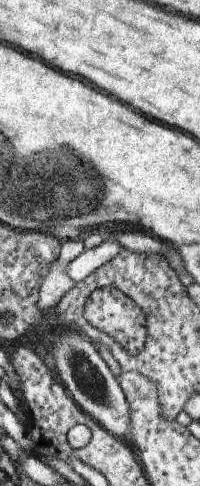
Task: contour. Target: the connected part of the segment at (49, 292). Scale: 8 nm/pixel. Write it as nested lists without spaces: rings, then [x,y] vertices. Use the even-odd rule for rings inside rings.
[[[67,240],[63,242],[65,253],[59,253],[59,257],[51,263],[40,287],[41,309],[51,309],[57,307],[61,300],[75,287],[76,281],[70,277],[67,267],[73,259],[85,250],[82,241]],[[73,245],[73,247],[71,247]],[[77,251],[77,253],[75,253]]]

